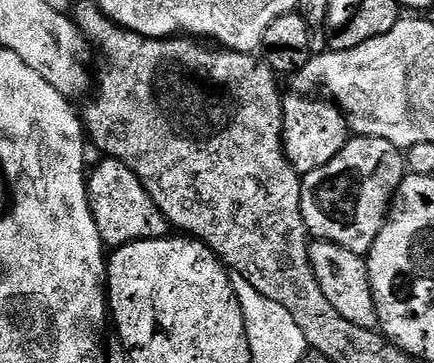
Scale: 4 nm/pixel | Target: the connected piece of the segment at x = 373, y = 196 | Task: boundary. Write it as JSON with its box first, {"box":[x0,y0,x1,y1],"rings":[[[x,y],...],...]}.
{"box":[301,136,404,257],"rings":[[[352,136],[348,140],[347,146],[341,151],[341,155],[329,159],[329,163],[325,163],[325,167],[317,167],[317,171],[302,174],[301,215],[305,215],[308,234],[320,241],[332,241],[357,255],[366,257],[370,253],[377,235],[383,230],[384,220],[404,176],[404,154],[396,145],[389,143],[389,139]]]}

